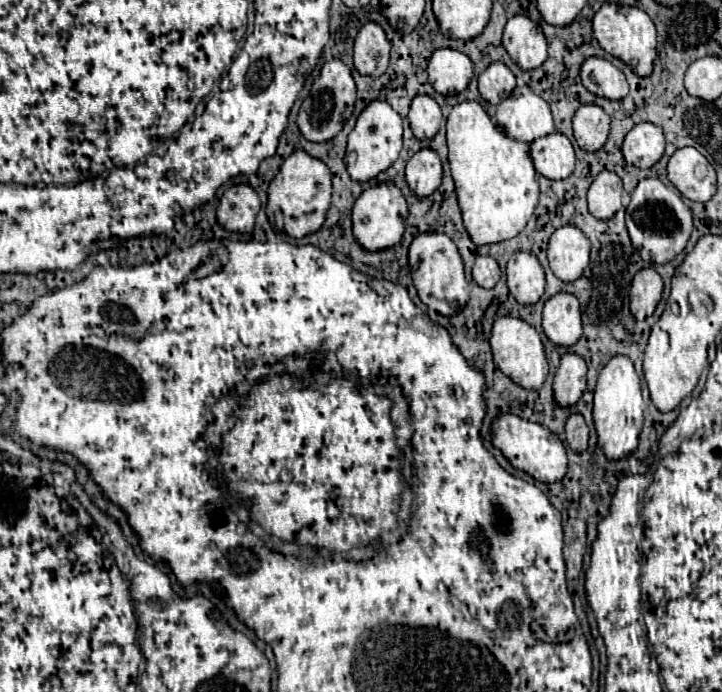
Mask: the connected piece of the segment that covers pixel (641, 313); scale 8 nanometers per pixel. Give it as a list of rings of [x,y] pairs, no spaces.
[[[653,267],[641,269],[631,285],[629,291],[629,307],[637,321],[653,315],[659,299],[663,295],[663,281]]]

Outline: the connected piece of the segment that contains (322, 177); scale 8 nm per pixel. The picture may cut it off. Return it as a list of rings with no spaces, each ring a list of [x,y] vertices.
[[[295,151],[293,155],[289,155],[285,159],[277,177],[271,181],[265,211],[267,211],[271,225],[275,223],[275,215],[281,213],[283,231],[289,237],[299,239],[299,237],[311,235],[311,233],[321,229],[325,215],[329,211],[329,205],[331,205],[331,173],[329,173],[329,167],[323,161],[311,157],[305,151]]]

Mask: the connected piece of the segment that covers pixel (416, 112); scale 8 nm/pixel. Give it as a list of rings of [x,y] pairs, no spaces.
[[[417,95],[411,103],[409,121],[411,121],[413,135],[419,141],[429,143],[437,135],[439,125],[443,121],[443,115],[441,115],[439,105],[429,95]]]

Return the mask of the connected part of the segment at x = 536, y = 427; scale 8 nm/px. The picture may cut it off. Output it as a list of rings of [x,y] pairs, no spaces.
[[[499,413],[497,417],[491,419],[491,441],[497,449],[501,449],[501,453],[515,469],[529,473],[537,481],[555,483],[565,477],[565,471],[567,471],[565,447],[557,439],[557,435],[553,435],[547,427],[539,423],[525,421],[511,413]]]

